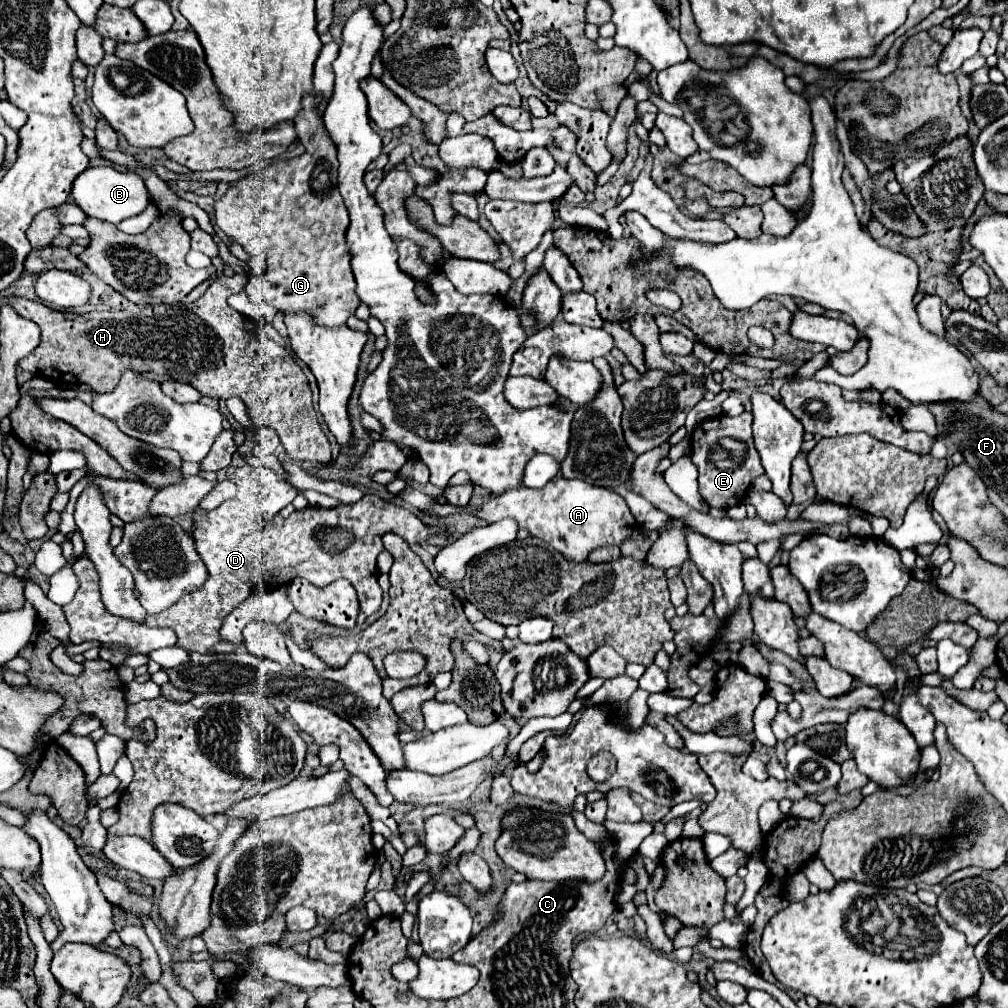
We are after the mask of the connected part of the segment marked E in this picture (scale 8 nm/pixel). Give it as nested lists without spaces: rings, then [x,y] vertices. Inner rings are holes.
[[[744,411],[738,417],[716,415],[698,423],[692,433],[692,463],[698,467],[698,491],[710,507],[728,509],[744,501],[752,481],[764,475],[760,455],[752,439],[752,413]],[[726,439],[734,439],[736,447],[724,445]]]

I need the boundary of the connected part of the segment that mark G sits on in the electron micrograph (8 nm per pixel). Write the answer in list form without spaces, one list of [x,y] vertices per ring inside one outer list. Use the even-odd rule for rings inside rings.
[[[304,97],[302,111],[294,119],[296,137],[306,147],[304,155],[288,159],[288,161],[276,161],[270,167],[266,167],[262,173],[248,175],[228,189],[228,193],[216,203],[214,215],[216,225],[242,249],[254,257],[258,253],[266,255],[268,269],[260,277],[260,287],[264,299],[278,307],[282,313],[296,313],[306,311],[314,317],[314,323],[320,323],[322,327],[338,327],[344,325],[348,317],[352,317],[360,305],[360,299],[356,295],[356,283],[350,269],[350,251],[344,243],[346,229],[348,229],[348,211],[344,207],[344,201],[338,191],[338,159],[336,159],[336,147],[328,141],[328,131],[322,125],[322,119],[318,117],[318,109],[314,107],[314,99]]]

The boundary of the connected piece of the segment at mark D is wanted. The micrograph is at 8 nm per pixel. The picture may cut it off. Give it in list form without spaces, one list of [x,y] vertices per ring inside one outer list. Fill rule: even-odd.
[[[374,493],[364,495],[360,501],[356,501],[352,505],[338,505],[334,511],[310,507],[310,509],[304,509],[304,511],[294,511],[288,519],[282,519],[278,515],[272,521],[262,523],[262,525],[256,525],[250,531],[248,531],[248,521],[240,521],[238,515],[236,515],[236,507],[230,505],[230,503],[232,501],[222,503],[216,511],[210,511],[206,515],[206,519],[204,517],[200,519],[198,515],[194,517],[196,523],[198,523],[198,529],[196,529],[196,535],[194,535],[196,537],[196,551],[198,551],[200,559],[204,561],[204,565],[208,569],[206,583],[200,589],[184,595],[170,609],[166,609],[166,611],[162,611],[158,615],[148,615],[146,617],[146,623],[152,625],[152,627],[170,627],[170,629],[174,629],[176,635],[178,635],[178,647],[182,647],[186,651],[208,653],[220,641],[222,619],[230,611],[234,611],[236,605],[240,605],[250,595],[250,591],[252,591],[250,581],[256,581],[256,583],[260,583],[264,587],[274,587],[274,585],[286,585],[286,583],[290,583],[296,577],[304,577],[310,583],[314,583],[318,587],[324,587],[324,585],[328,585],[328,583],[332,583],[336,579],[348,579],[357,591],[358,601],[360,601],[362,611],[366,615],[372,615],[380,607],[380,603],[382,603],[382,589],[378,585],[378,567],[376,567],[376,557],[378,557],[380,551],[384,551],[382,535],[384,533],[396,533],[404,541],[416,541],[416,543],[420,543],[420,541],[426,541],[430,537],[430,533],[432,533],[408,509],[404,509],[400,505],[394,505],[394,503],[388,503],[388,501],[380,499]],[[268,557],[270,559],[278,559],[278,563],[272,565],[276,569],[272,569],[270,575],[264,569],[264,567],[268,567],[264,563]]]

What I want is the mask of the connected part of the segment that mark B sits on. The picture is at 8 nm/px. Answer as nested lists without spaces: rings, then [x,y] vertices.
[[[108,165],[106,167],[88,167],[84,171],[84,175],[80,175],[74,181],[72,199],[78,203],[78,207],[88,217],[96,217],[96,219],[108,221],[108,223],[120,223],[128,217],[134,217],[134,215],[142,213],[150,203],[150,195],[144,185],[144,179],[138,173],[132,173],[132,171],[120,173]]]

